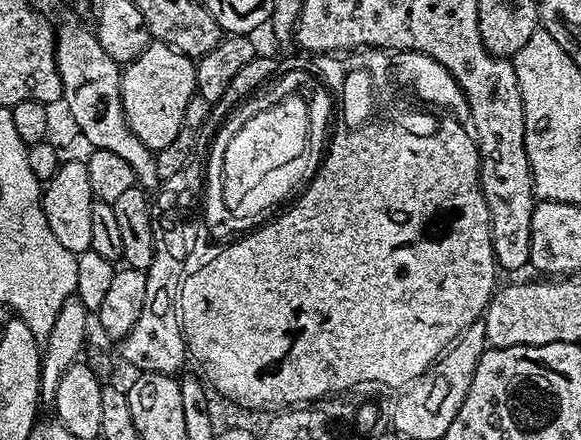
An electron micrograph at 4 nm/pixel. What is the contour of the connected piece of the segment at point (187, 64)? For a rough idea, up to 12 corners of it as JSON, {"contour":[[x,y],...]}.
{"contour":[[150,42],[121,73],[145,146],[175,142],[197,90],[190,57]]}

